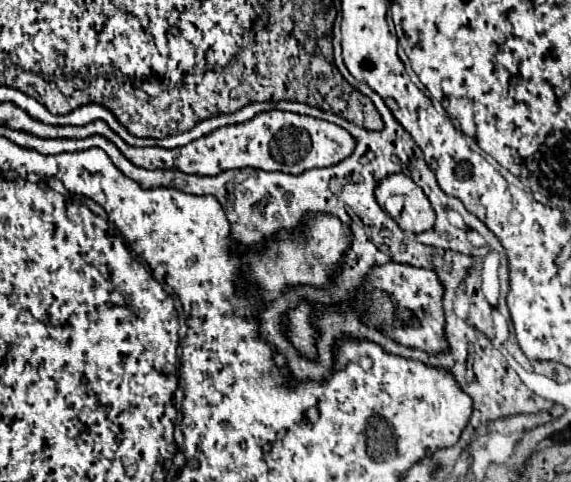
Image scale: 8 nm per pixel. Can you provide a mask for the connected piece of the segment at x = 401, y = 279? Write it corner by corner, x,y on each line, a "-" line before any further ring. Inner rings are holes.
387,262
387,266
373,266
367,274
367,288
373,294
373,310
363,312
363,322
373,324
377,330
383,330
391,340
425,350
427,354
447,354
449,346
443,342
443,292
445,286
439,282
435,270
423,270
409,264
-
383,294
391,298
391,308
383,308
377,302
383,302

